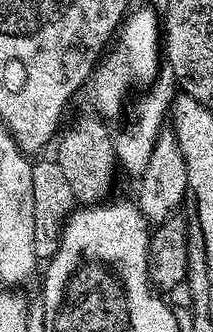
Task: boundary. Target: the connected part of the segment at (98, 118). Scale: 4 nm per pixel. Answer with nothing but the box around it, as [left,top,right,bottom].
[56,115,116,206]

